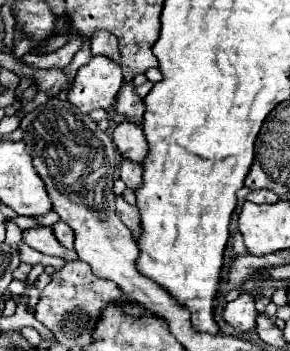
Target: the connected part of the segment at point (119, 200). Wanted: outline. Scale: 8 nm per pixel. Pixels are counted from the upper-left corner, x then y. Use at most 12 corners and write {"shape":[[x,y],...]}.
{"shape":[[116,196],[116,212],[132,230],[134,240],[142,232],[138,208]]}

